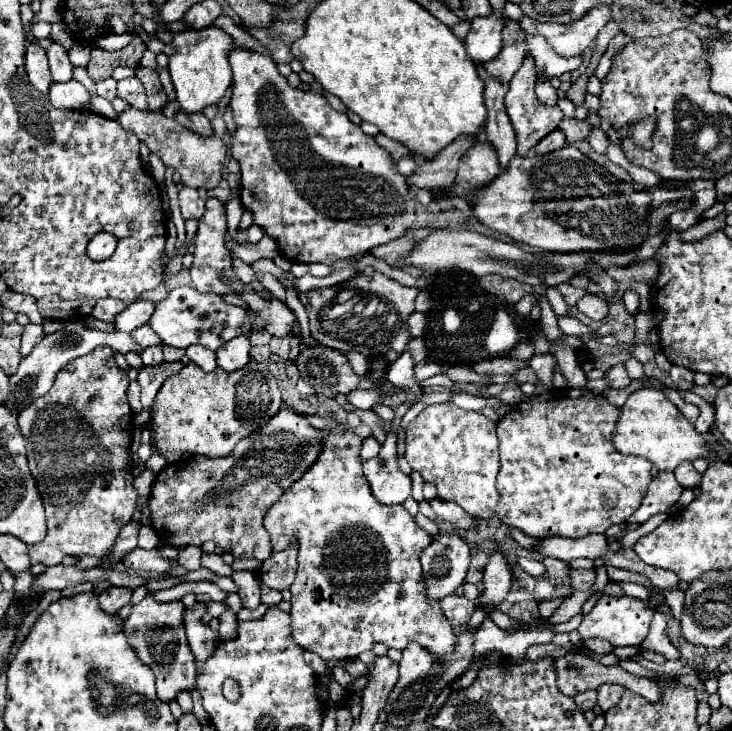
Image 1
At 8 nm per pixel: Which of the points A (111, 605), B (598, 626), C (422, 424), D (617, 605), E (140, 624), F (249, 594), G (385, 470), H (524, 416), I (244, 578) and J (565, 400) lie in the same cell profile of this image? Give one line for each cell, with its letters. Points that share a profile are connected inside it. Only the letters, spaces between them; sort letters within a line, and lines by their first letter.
A
B D
C
E
F I
G
H J

